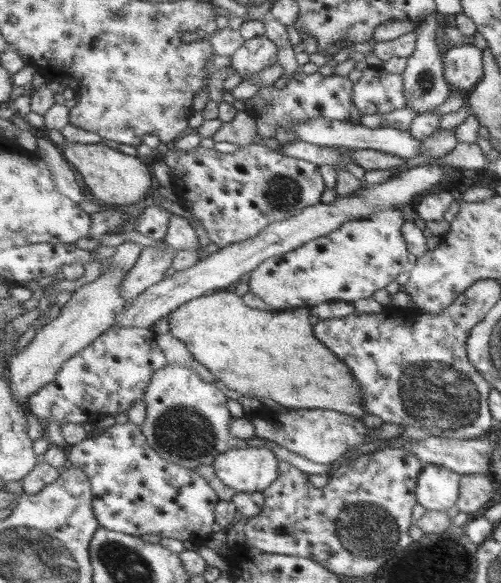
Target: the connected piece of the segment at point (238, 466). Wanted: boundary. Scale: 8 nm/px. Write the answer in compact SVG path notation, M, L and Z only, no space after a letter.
M245 447L222 453L213 467L219 480L237 493L264 493L280 478L280 461L267 447Z

